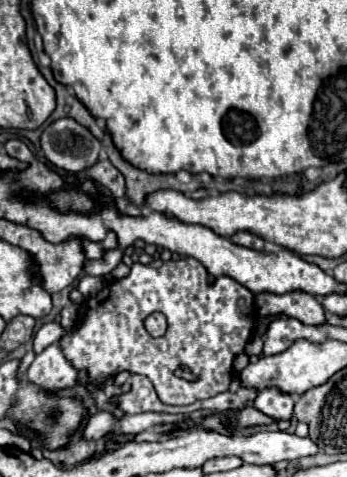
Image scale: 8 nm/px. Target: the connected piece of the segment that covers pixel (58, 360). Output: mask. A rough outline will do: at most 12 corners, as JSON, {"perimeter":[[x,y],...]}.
{"perimeter":[[57,344],[35,356],[27,380],[45,392],[71,390],[77,370]]}

